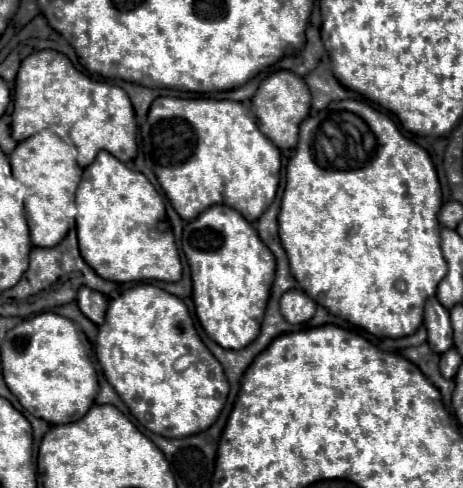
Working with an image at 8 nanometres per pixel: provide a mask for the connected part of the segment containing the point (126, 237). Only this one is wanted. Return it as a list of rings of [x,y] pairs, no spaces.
[[[106,150],[84,168],[76,230],[80,254],[98,276],[110,282],[178,282],[182,278],[180,254],[174,238],[164,238],[166,234],[158,230],[162,220],[166,220],[164,200],[142,172],[126,168]]]

